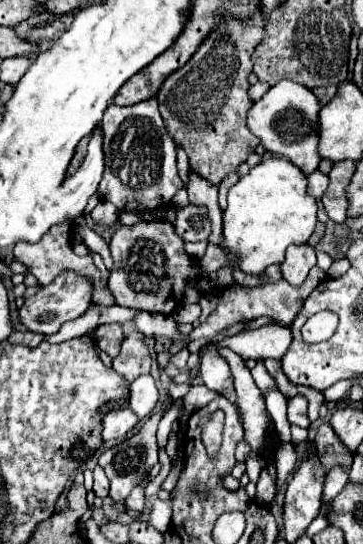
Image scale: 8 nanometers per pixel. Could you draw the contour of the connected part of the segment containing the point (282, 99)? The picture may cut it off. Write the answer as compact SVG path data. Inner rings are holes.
M282 79L260 101L256 101L250 107L248 129L262 141L262 145L270 153L292 159L292 163L308 175L308 173L316 171L322 161L322 157L318 153L318 141L320 141L318 113L320 113L320 107L322 107L322 103L308 87L294 83L290 79Z

